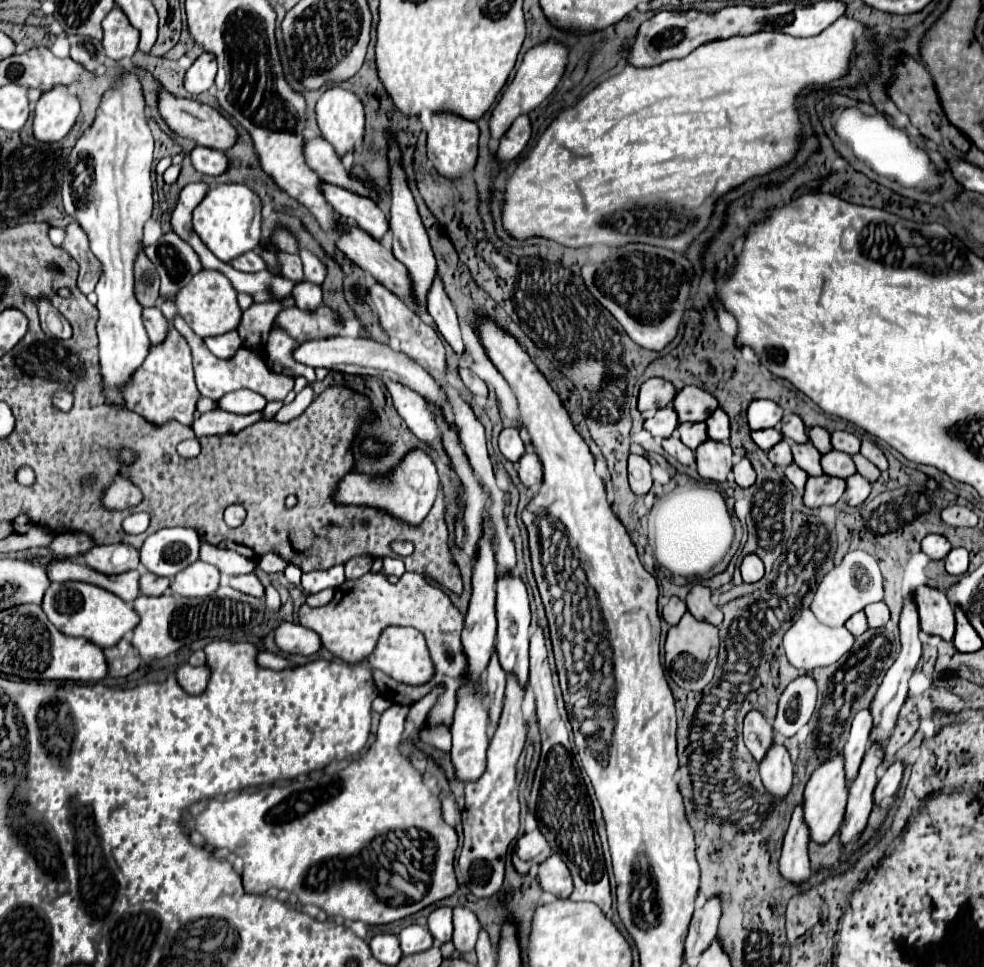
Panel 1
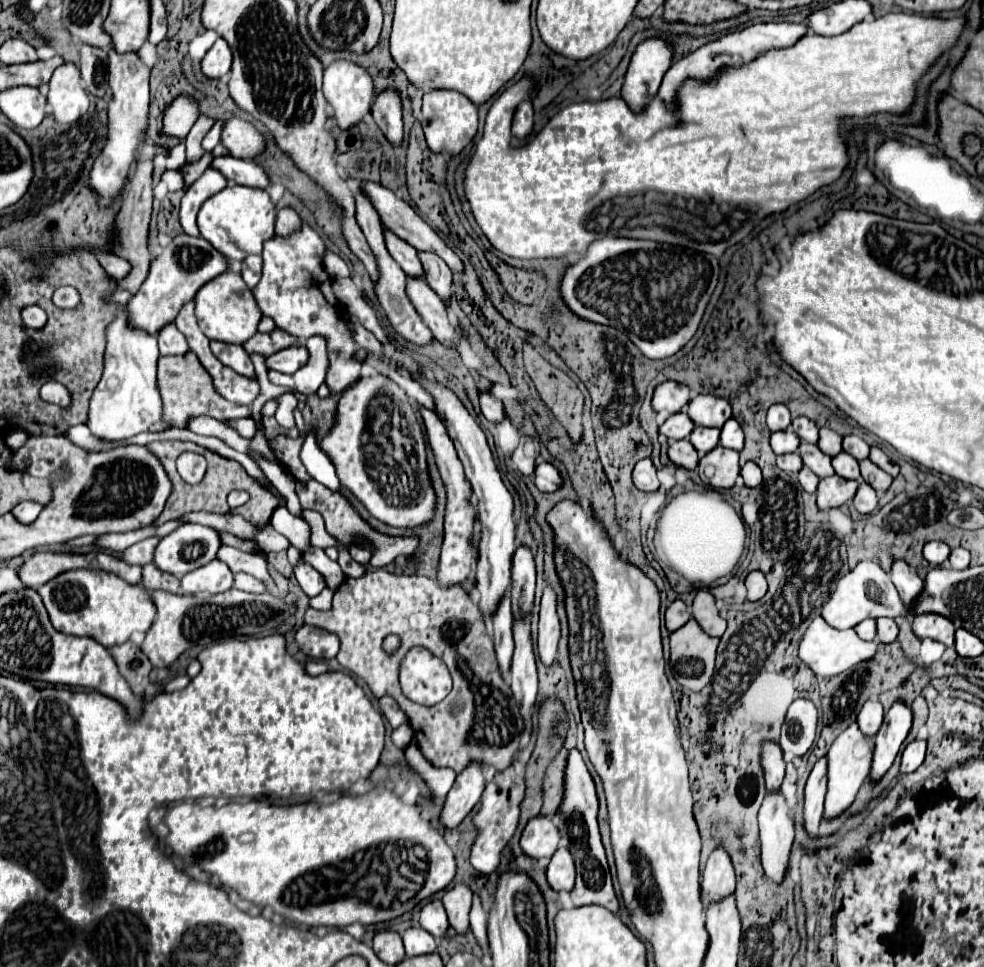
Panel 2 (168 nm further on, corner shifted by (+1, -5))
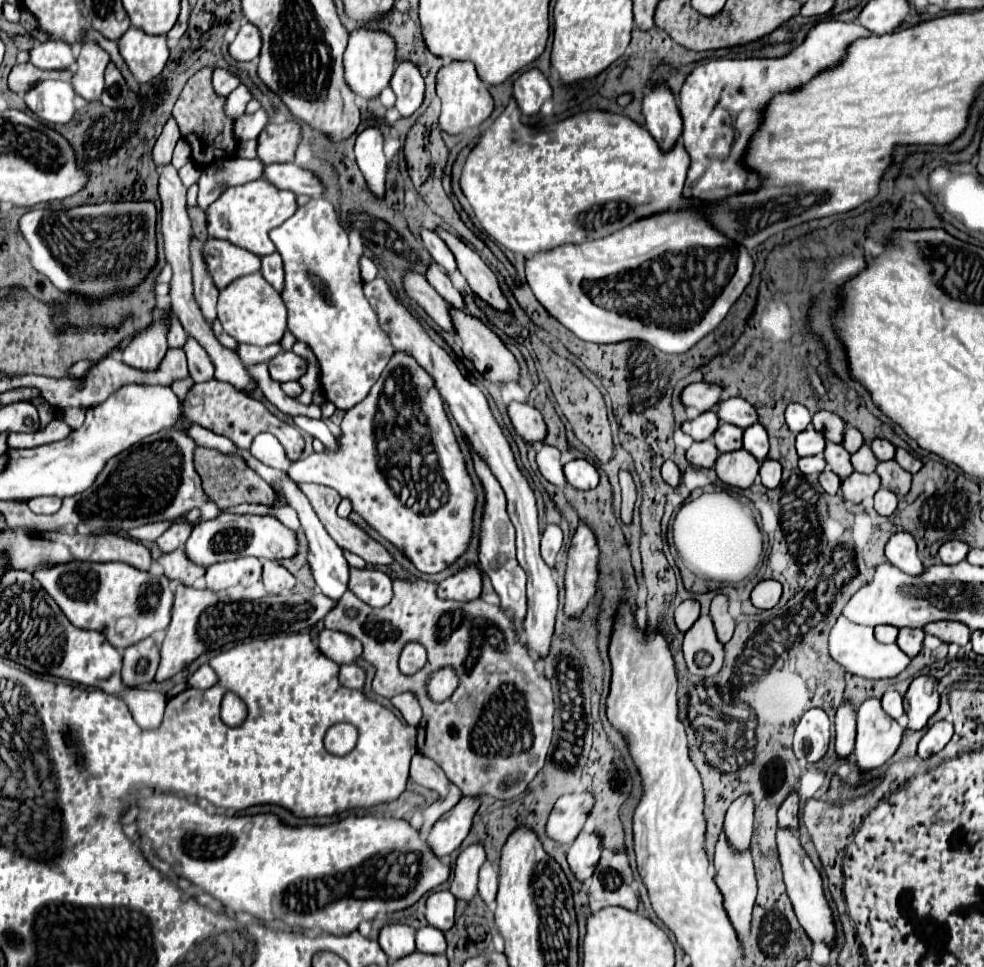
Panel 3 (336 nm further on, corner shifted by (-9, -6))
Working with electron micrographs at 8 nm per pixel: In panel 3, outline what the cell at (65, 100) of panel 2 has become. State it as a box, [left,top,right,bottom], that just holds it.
[73,39,111,101]

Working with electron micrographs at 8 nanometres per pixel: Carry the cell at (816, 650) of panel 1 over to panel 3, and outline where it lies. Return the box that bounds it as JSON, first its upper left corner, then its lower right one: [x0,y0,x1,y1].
[829,615,911,679]

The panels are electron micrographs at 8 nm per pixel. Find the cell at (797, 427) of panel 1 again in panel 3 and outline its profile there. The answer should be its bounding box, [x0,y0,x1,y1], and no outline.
[813,411,845,443]

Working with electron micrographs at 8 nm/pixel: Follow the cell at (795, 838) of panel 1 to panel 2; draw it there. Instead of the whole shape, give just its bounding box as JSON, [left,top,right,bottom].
[803,758,827,838]

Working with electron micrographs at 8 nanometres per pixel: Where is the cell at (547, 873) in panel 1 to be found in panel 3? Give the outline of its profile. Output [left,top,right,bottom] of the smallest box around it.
[567,833,601,881]

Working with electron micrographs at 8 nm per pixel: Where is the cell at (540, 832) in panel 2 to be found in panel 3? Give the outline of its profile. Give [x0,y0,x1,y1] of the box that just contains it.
[547,791,595,847]

